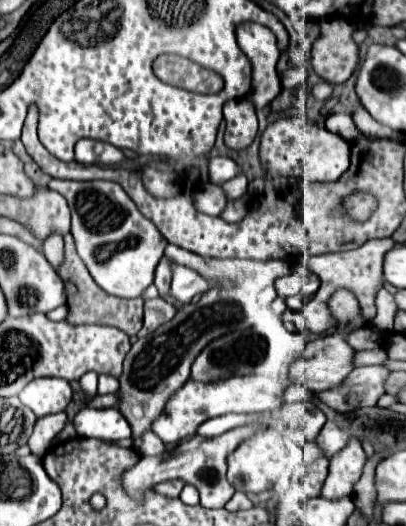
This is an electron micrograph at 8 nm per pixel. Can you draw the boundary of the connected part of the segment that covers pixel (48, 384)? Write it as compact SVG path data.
M35 378L19 394L19 400L23 400L23 404L29 406L37 418L63 412L71 398L73 390L69 382L61 378Z

